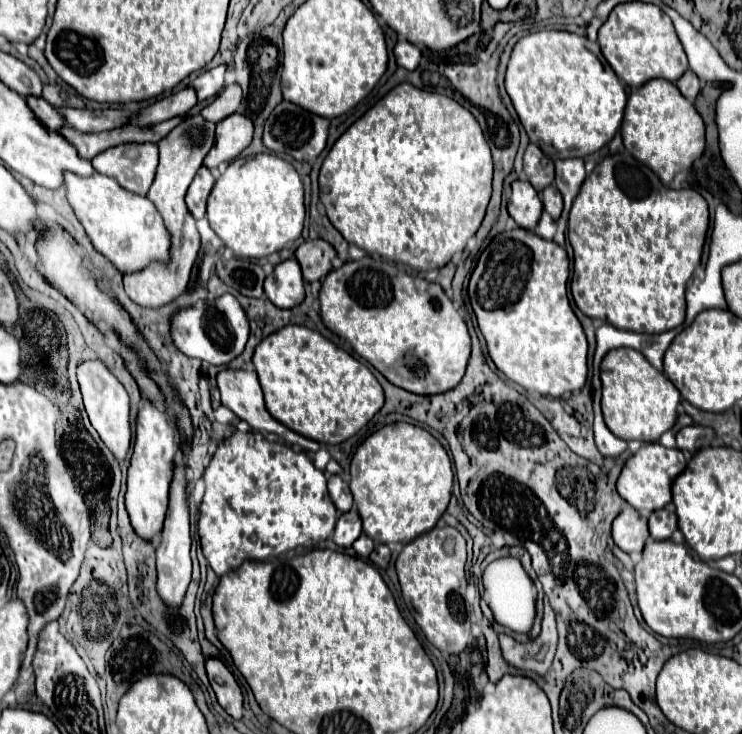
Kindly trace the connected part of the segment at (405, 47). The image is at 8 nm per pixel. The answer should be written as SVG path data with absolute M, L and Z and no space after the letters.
M399 41L395 45L395 57L397 57L397 65L413 71L419 65L421 59L421 51L417 45L409 43L409 41Z

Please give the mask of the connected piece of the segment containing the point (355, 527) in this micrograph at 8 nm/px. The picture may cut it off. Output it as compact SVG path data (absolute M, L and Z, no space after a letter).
M351 509L347 513L341 513L337 525L335 525L335 535L333 541L339 547L351 547L353 541L361 535L361 517L357 509Z

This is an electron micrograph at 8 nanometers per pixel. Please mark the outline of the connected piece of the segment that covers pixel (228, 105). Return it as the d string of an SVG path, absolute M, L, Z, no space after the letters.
M231 83L231 85L225 87L225 91L221 95L217 95L209 105L205 105L201 109L201 115L207 121L219 123L225 117L229 117L231 113L235 113L239 103L241 103L241 87L237 83Z

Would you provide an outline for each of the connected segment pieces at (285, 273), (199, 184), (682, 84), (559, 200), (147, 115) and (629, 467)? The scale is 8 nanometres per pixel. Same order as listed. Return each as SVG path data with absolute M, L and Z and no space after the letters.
M287 259L275 267L265 279L265 293L269 301L281 309L291 309L305 299L305 285L301 267L295 259Z
M201 167L197 171L197 175L195 175L195 179L193 179L191 187L189 187L189 191L187 191L187 197L185 197L187 207L189 207L189 211L191 211L191 215L195 219L205 217L205 203L207 203L207 197L211 193L213 185L215 185L215 179L213 179L211 171L207 167Z
M685 71L683 77L677 81L677 87L683 93L683 97L687 97L691 103L695 101L695 97L699 95L699 89L701 89L699 79L697 79L697 75L693 71Z
M553 185L553 187L547 187L547 191L543 191L543 207L545 211L557 221L561 217L561 211L563 211L563 197L559 195L559 189Z
M185 87L181 91L175 91L163 99L159 99L151 107L143 109L137 115L137 123L139 125L151 125L151 123L167 121L171 117L189 113L195 105L197 105L197 91L193 87Z
M643 443L643 447L625 463L617 481L617 491L631 507L639 511L663 509L671 503L671 483L685 469L685 465L687 461L679 449L667 449L659 443Z

